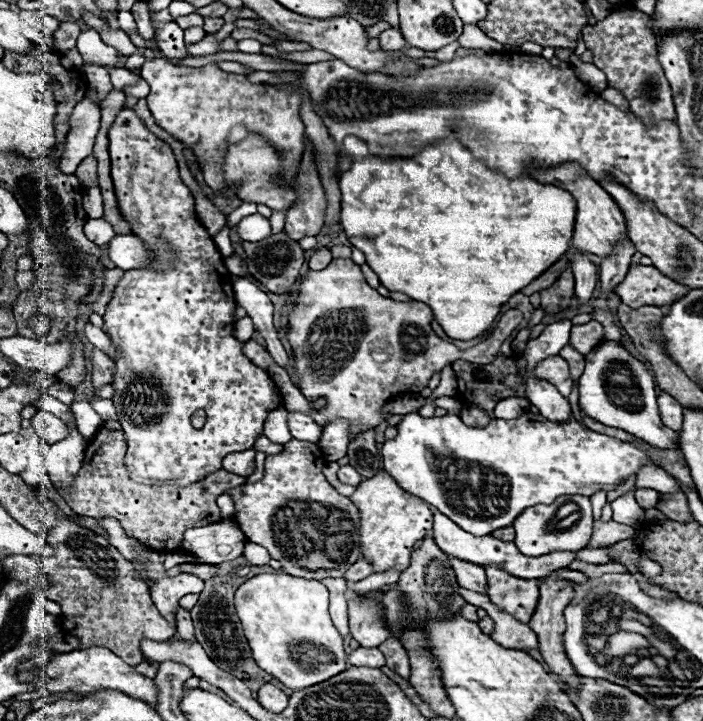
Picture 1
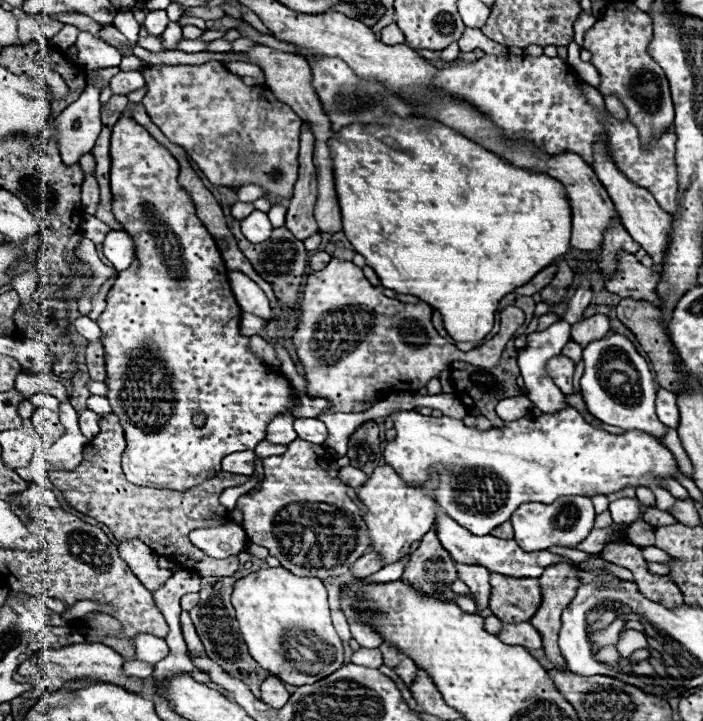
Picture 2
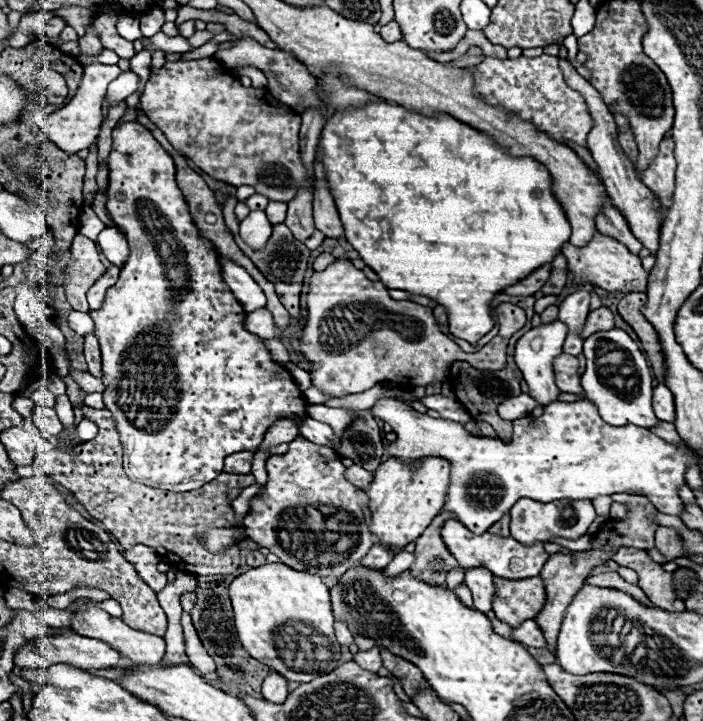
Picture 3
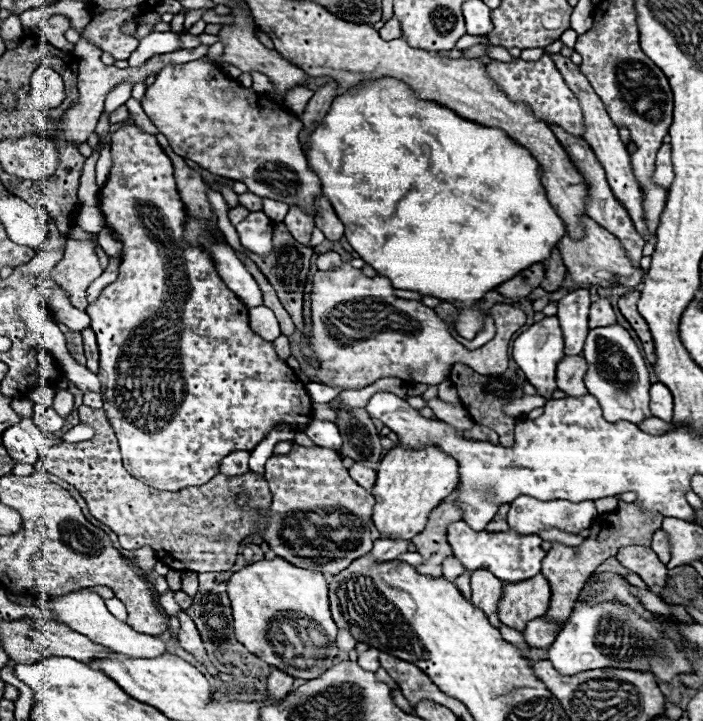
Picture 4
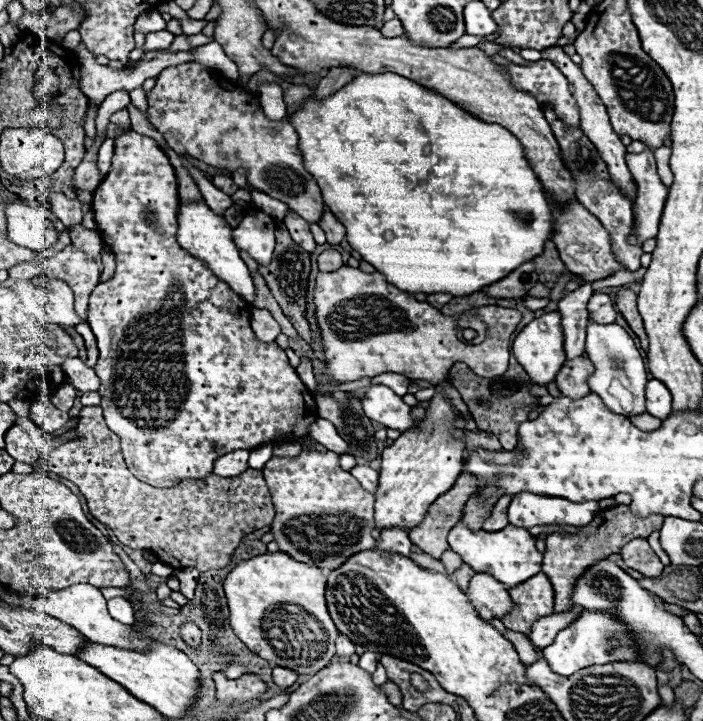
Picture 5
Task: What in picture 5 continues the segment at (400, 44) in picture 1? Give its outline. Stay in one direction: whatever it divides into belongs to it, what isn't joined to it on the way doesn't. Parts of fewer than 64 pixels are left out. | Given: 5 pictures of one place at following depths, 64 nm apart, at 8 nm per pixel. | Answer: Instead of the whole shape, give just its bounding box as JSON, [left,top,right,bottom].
[380,20,404,36]

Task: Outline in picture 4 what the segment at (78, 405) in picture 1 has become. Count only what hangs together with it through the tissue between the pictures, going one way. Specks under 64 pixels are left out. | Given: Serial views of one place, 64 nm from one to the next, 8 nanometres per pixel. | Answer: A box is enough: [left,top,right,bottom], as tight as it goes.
[64,422,94,444]

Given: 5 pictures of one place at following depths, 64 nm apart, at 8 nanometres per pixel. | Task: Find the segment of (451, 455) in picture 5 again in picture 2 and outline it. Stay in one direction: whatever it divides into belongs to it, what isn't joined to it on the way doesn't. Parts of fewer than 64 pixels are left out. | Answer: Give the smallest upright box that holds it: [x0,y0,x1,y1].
[356,466,438,564]

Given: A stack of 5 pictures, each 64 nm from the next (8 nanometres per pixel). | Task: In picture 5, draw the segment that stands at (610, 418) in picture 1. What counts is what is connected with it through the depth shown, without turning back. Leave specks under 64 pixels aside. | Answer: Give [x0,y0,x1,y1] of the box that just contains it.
[586,322,648,418]

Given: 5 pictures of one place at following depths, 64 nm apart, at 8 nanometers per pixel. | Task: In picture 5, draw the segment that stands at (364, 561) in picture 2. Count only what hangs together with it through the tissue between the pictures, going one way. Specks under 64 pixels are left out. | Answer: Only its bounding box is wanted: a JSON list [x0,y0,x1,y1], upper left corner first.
[376,528,410,556]

